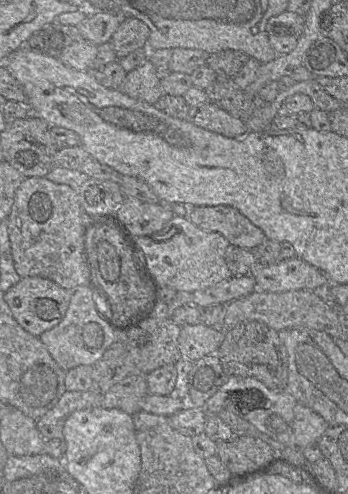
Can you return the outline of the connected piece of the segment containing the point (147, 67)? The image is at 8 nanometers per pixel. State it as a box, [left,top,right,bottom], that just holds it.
[121,59,163,105]

